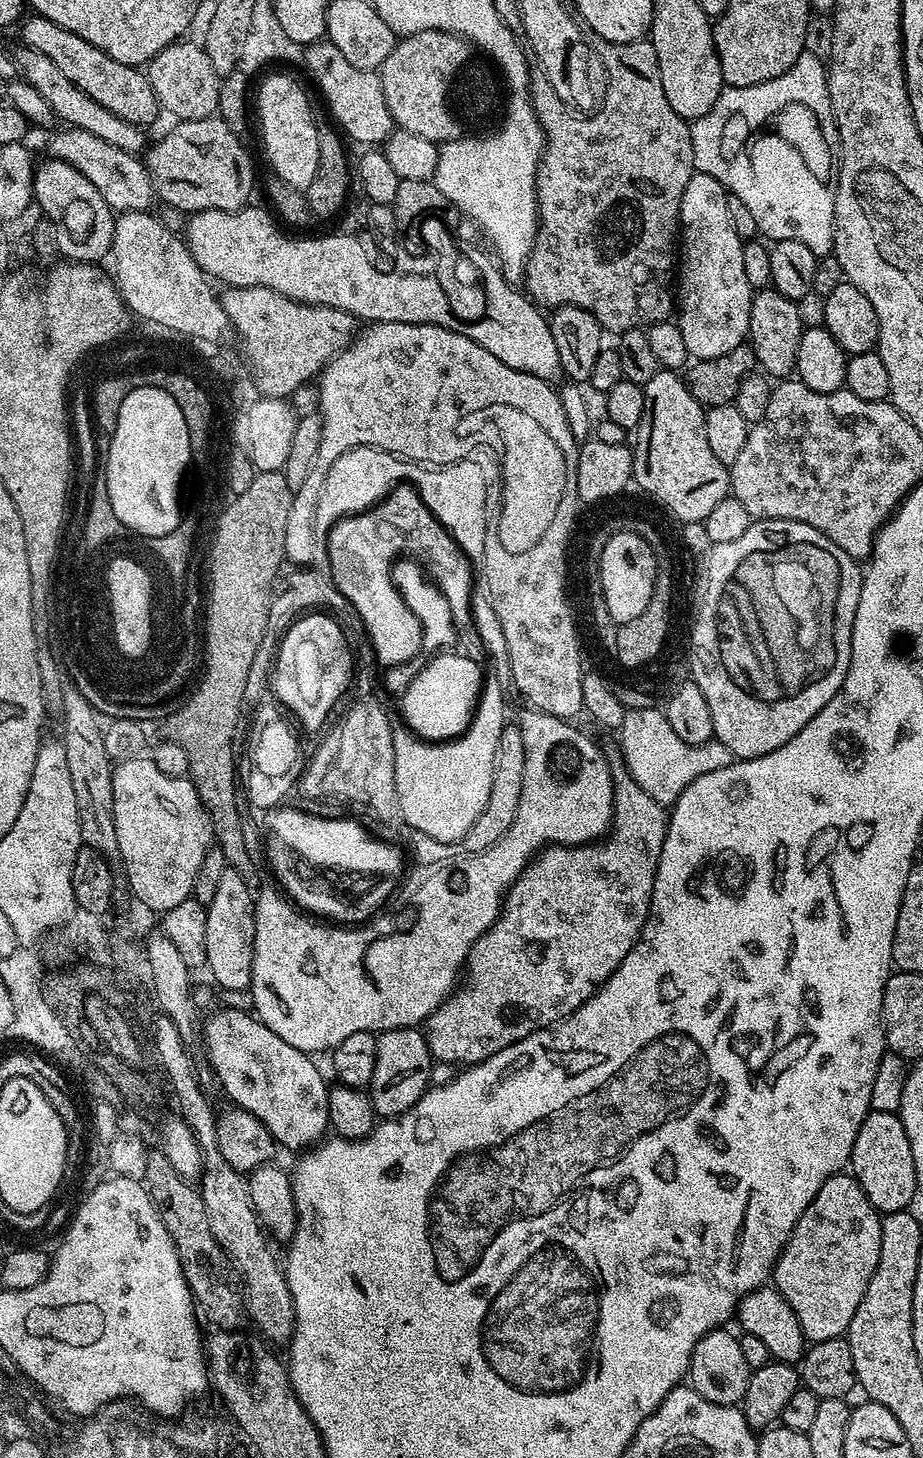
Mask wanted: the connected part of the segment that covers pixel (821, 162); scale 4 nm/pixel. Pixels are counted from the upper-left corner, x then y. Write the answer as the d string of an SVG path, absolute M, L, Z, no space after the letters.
M805 50L798 58L798 62L794 62L794 66L790 66L790 70L786 70L786 74L782 74L778 78L770 78L770 82L762 82L758 86L742 86L741 88L725 87L718 98L718 102L714 102L714 106L705 116L691 121L690 127L692 129L692 145L694 146L696 171L705 172L714 178L718 178L731 195L742 198L742 202L746 202L746 210L750 210L750 214L754 218L761 237L769 236L769 238L764 238L772 242L778 240L802 242L802 246L810 246L810 250L818 258L833 255L832 243L834 242L834 234L836 233L836 215L834 214L834 202L836 201L834 149L837 147L838 137L836 135L836 119L830 106L826 64L823 59L820 61L812 53L812 50Z

